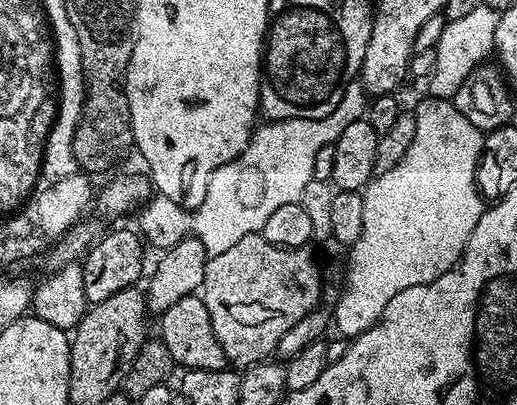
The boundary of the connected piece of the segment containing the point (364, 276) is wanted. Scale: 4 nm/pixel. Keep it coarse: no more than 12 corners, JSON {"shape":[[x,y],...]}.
{"shape":[[450,100],[361,189],[332,304],[364,334],[462,259],[482,217],[479,132]]}

